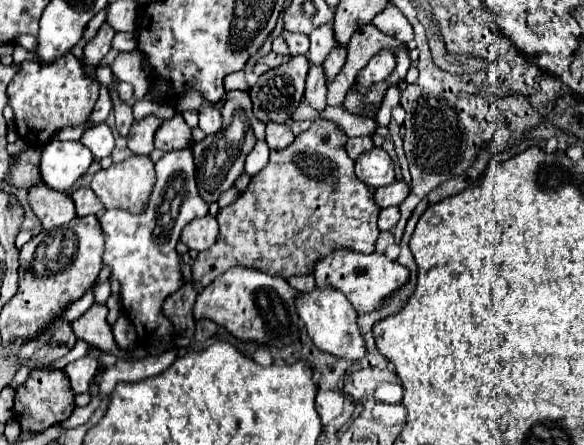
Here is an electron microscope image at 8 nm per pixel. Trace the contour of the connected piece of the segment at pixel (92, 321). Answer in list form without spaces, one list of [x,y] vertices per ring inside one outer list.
[[[92,304],[90,310],[86,310],[78,320],[72,322],[74,336],[98,348],[100,352],[114,354],[118,358],[140,359],[149,355],[149,352],[142,347],[137,347],[129,353],[119,350],[112,336],[112,326],[106,322],[106,316],[108,308],[104,304]]]

